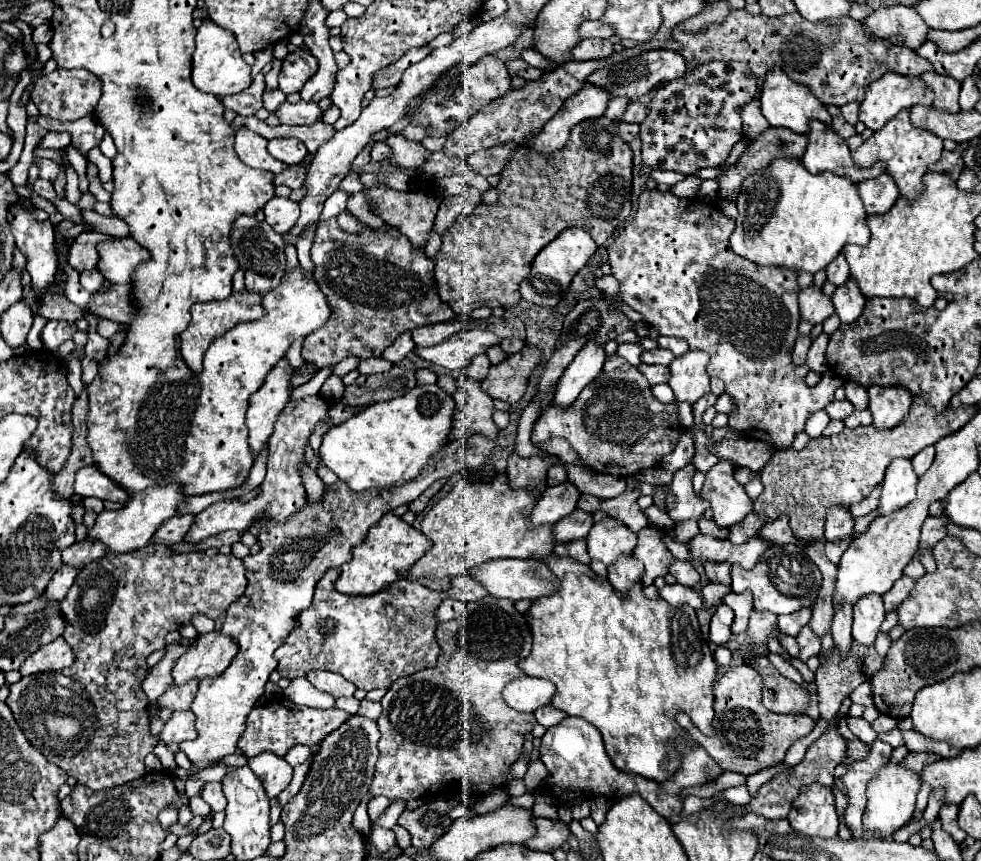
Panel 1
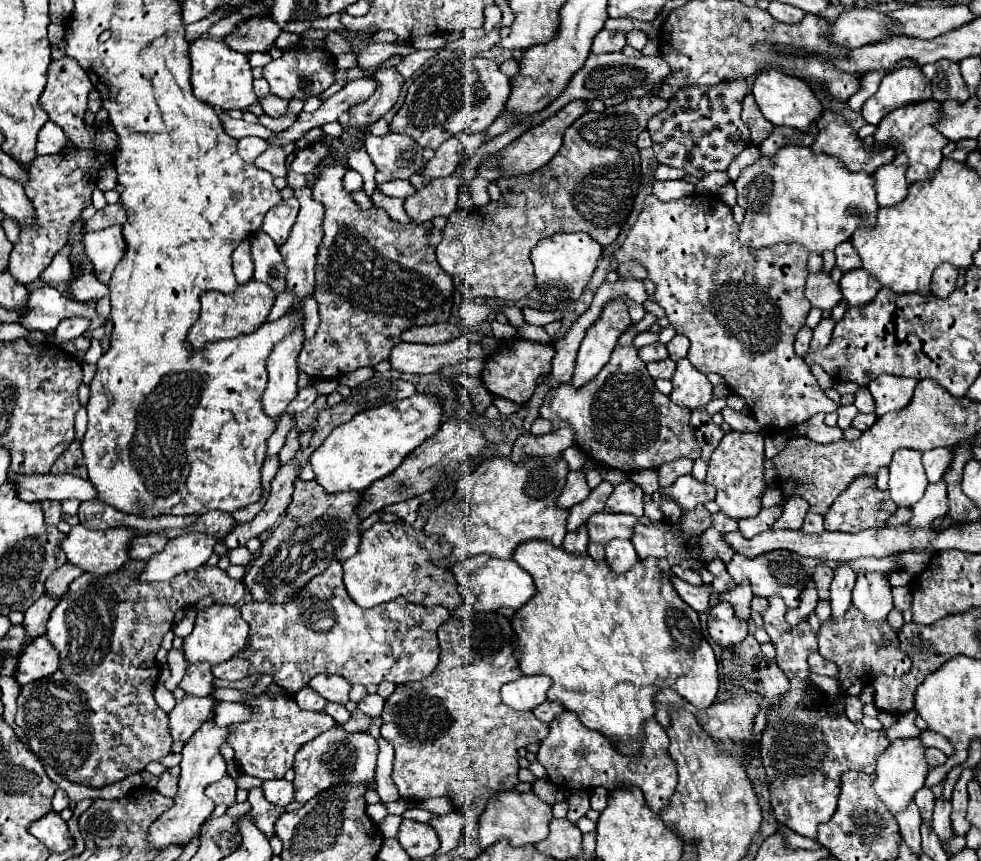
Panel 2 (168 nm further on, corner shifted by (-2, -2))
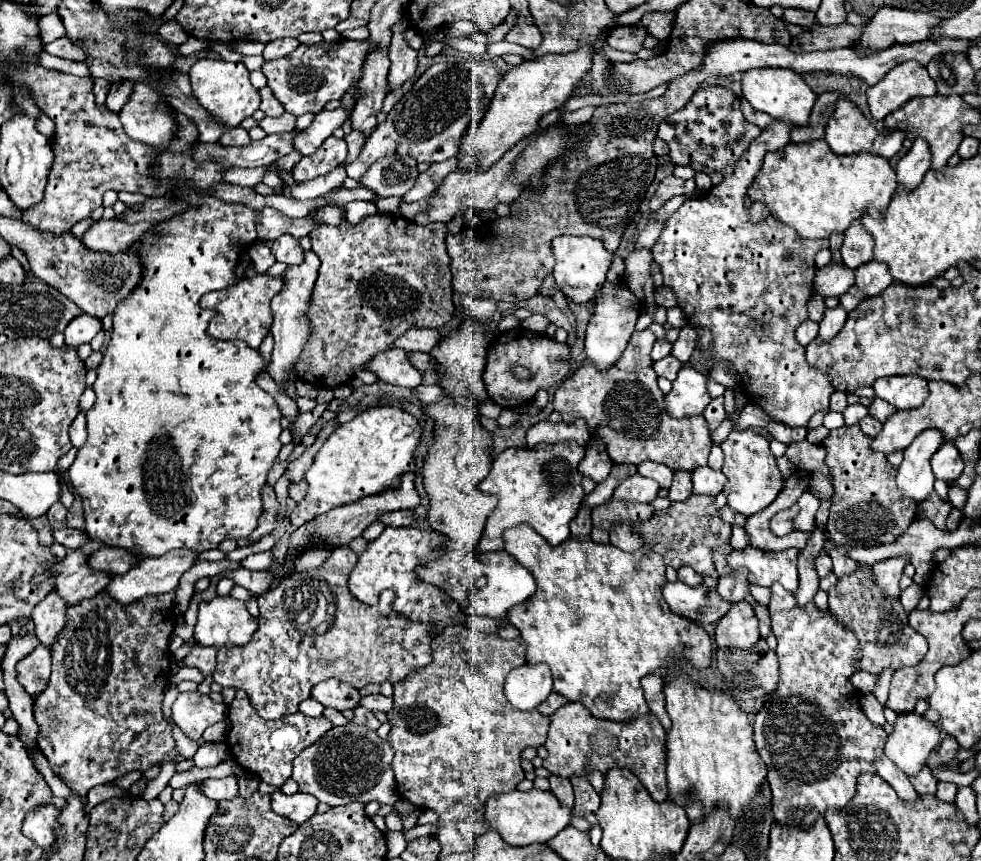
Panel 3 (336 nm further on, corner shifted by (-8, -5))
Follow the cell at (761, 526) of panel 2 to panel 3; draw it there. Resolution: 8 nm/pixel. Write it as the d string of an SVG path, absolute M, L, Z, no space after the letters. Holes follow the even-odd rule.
M792 505L792 507L786 509L786 511L776 513L776 515L772 517L772 521L770 521L770 531L772 531L774 535L778 535L778 537L788 535L788 533L792 531L792 519L796 517L796 513L798 513L798 507L796 507L796 505Z

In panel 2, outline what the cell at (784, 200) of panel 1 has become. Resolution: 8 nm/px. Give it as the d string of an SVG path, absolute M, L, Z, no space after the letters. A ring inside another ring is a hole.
M790 144L788 148L780 148L780 152L776 152L774 156L762 156L752 166L744 168L744 172L740 172L738 180L734 182L738 190L738 204L746 210L738 240L750 248L764 248L776 242L798 242L810 248L810 252L818 254L834 250L840 242L850 240L860 222L864 222L864 226L868 228L876 224L876 212L880 206L876 202L874 182L876 180L872 178L872 174L850 172L834 156L814 154L806 146Z

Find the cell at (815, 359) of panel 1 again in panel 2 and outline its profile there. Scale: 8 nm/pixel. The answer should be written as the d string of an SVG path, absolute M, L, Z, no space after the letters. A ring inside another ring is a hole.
M824 318L824 320L814 328L814 338L812 338L812 342L810 342L810 348L812 348L812 350L820 350L820 348L824 348L824 346L830 342L834 324L836 324L834 318Z

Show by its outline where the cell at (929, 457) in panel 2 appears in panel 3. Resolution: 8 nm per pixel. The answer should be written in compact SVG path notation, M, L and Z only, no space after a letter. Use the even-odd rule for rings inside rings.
M942 443L940 449L932 457L932 471L936 479L942 479L946 483L952 483L960 477L964 469L964 461L956 449L954 443Z

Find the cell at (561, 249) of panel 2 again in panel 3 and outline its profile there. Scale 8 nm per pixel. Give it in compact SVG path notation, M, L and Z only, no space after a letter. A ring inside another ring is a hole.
M562 235L552 241L552 251L554 251L554 279L556 279L556 289L566 295L568 301L582 305L588 303L596 297L600 291L602 283L606 281L608 267L612 263L612 253L608 253L602 245L602 241L592 239L592 237L572 237L572 235Z

